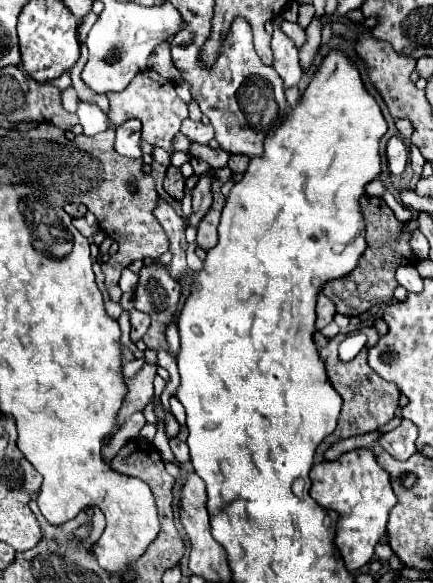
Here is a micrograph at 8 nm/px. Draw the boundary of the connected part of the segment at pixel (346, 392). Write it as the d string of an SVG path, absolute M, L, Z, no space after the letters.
M365 327L363 329L365 335L369 337L367 345L361 349L361 353L353 359L353 361L347 361L343 363L337 355L337 347L339 343L345 339L345 335L337 335L329 341L329 345L325 349L321 349L321 357L323 361L327 363L327 373L329 373L329 379L333 383L333 387L337 389L337 393L343 397L343 409L341 409L341 415L339 415L339 425L337 429L333 431L333 435L329 435L317 449L317 455L323 457L323 453L337 441L341 439L347 439L347 437L355 437L355 435L365 435L365 433L371 433L379 427L383 427L385 423L389 423L393 417L395 417L395 411L399 407L399 389L395 383L391 381L385 381L381 379L377 373L373 373L373 369L369 369L367 365L367 351L371 345L377 343L379 339L379 333L375 327Z

